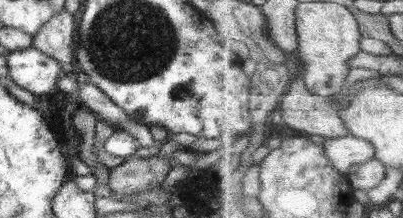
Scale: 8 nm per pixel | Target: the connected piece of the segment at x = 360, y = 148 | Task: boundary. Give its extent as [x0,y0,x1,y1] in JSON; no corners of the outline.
[323,134,377,174]

